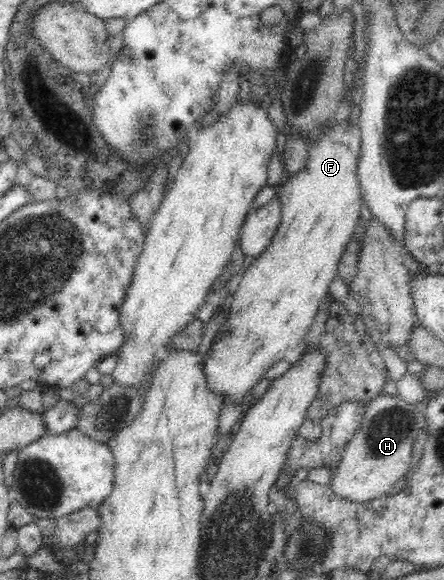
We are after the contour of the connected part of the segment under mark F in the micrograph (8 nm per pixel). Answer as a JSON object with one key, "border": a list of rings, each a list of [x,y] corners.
{"border":[[[344,124],[337,126],[332,132],[328,132],[325,127],[318,130],[313,137],[308,139],[308,158],[306,159],[304,167],[302,167],[295,175],[291,176],[283,185],[283,191],[279,193],[278,200],[281,206],[281,219],[277,226],[276,232],[273,234],[272,240],[269,245],[254,259],[248,261],[246,267],[242,270],[242,274],[236,278],[232,298],[228,307],[228,312],[225,313],[224,326],[222,330],[216,335],[216,340],[209,347],[209,351],[204,357],[202,363],[202,374],[205,378],[205,384],[209,388],[211,394],[221,396],[223,404],[232,405],[239,404],[243,406],[248,394],[265,378],[265,373],[269,371],[278,361],[285,357],[287,351],[295,349],[302,343],[303,337],[309,331],[313,318],[317,311],[319,311],[319,304],[328,295],[329,284],[337,277],[336,271],[338,261],[345,246],[352,240],[352,233],[359,221],[359,208],[363,207],[361,203],[361,190],[359,190],[359,181],[356,176],[356,165],[358,160],[358,153],[360,150],[360,135],[358,132],[358,125],[349,130],[343,128]]]}

